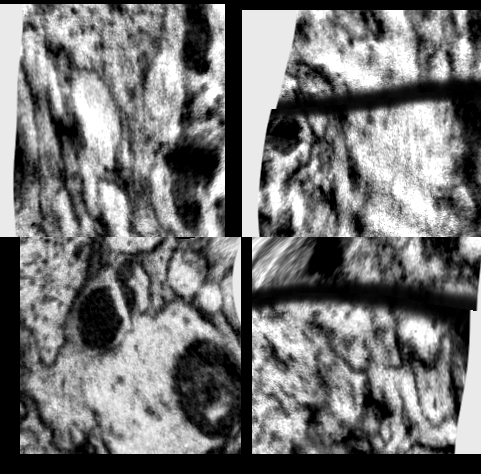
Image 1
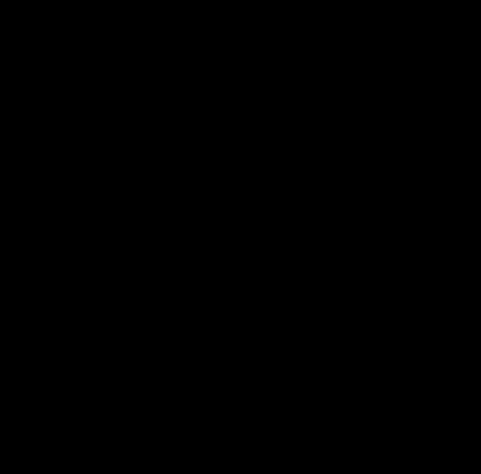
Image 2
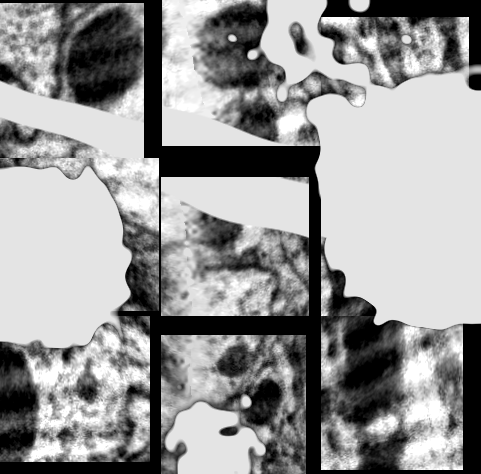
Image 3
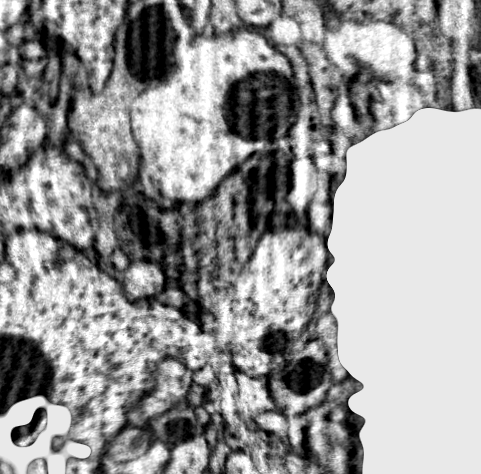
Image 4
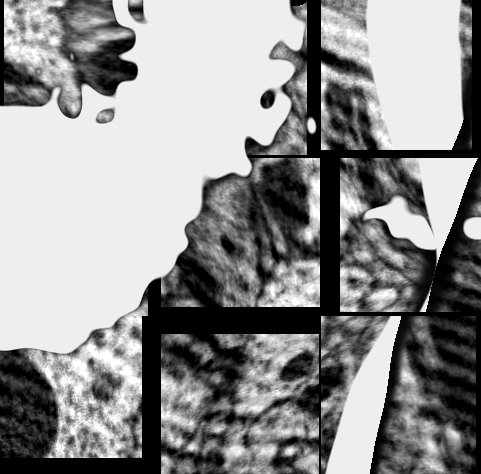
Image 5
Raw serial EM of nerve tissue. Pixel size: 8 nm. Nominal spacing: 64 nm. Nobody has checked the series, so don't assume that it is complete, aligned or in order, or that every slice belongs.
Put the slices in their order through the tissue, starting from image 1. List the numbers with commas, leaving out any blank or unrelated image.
1, 4, 3, 5

